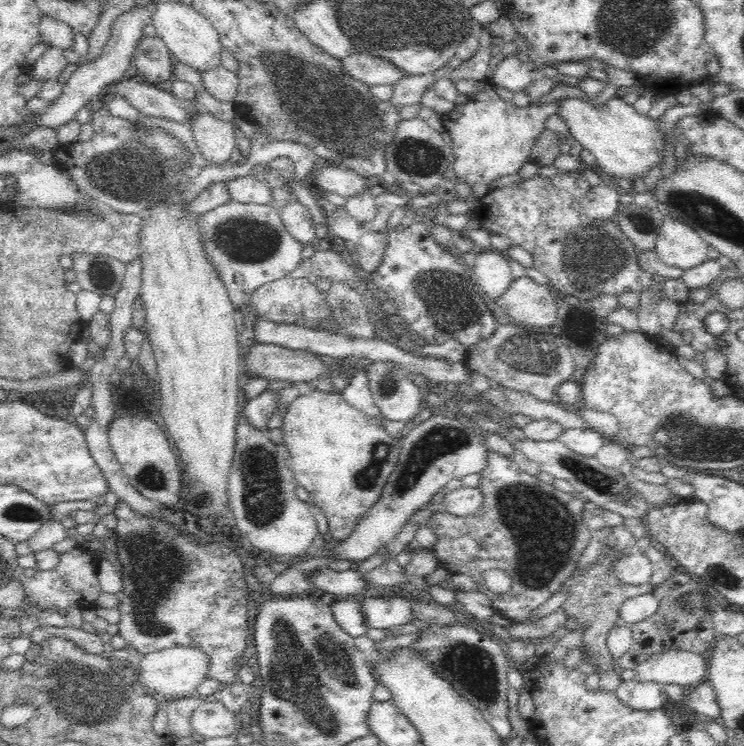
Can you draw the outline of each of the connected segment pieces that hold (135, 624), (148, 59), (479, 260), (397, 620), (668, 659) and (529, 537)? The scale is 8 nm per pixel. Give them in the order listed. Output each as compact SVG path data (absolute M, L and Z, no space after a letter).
M122 500L116 503L113 513L118 518L118 521L111 533L116 536L115 553L118 557L118 562L120 562L119 570L122 572L123 582L123 591L115 594L119 600L117 609L121 614L117 625L119 626L119 634L126 640L127 646L131 646L134 650L138 650L138 652L142 652L143 654L156 652L156 650L164 650L164 648L170 648L170 646L194 646L198 650L203 650L207 654L207 658L209 658L208 679L217 680L224 685L238 680L238 676L236 675L238 674L238 665L242 662L244 648L246 648L246 644L248 645L248 636L250 636L250 630L248 630L248 608L246 607L248 602L246 599L248 586L244 579L244 570L246 568L244 567L245 564L242 564L240 556L234 550L230 550L228 546L224 546L224 544L218 542L197 544L196 541L190 539L190 536L186 535L183 528L182 532L180 532L178 530L179 526L167 522L163 518L148 517L148 515L140 516L134 513L130 505Z
M158 37L140 39L133 50L132 75L149 85L166 87L174 79L175 61L164 41Z
M495 250L477 254L470 271L473 276L476 276L476 282L480 284L482 294L492 297L495 301L508 290L514 280L508 259L502 252Z
M392 596L362 598L361 611L370 628L395 628L412 623L412 605L417 602L406 597Z
M672 649L653 654L633 671L633 680L655 682L659 685L678 684L685 688L706 682L705 654Z
M491 452L488 454L488 464L480 472L480 484L477 487L484 495L482 506L473 518L457 518L450 513L436 513L428 519L427 527L437 536L434 544L436 559L440 567L452 574L470 576L477 587L484 586L484 572L487 570L503 570L512 579L511 589L507 593L490 594L488 587L482 594L490 596L490 602L496 613L504 618L516 620L519 623L531 623L540 618L533 618L531 612L544 604L553 594L561 589L563 582L578 568L583 556L591 529L586 526L583 498L560 492L551 484L541 482L537 476L520 471L511 458Z

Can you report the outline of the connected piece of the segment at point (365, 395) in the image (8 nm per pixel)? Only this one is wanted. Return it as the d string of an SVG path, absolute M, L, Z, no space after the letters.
M366 372L356 373L356 376L350 379L348 386L343 388L340 393L347 404L360 410L368 418L377 420L377 423L379 423L380 416L384 417L382 411L374 405L373 396L368 388Z

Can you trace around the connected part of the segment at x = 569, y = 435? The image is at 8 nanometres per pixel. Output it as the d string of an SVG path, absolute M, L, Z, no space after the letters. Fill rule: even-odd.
M569 428L563 432L558 440L575 454L584 457L596 457L607 441L594 428Z

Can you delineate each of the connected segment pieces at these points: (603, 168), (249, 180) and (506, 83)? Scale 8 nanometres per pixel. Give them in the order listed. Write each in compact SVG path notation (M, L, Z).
M618 96L601 106L592 99L564 98L559 102L557 115L566 122L574 140L596 158L597 170L606 177L625 178L640 187L650 170L663 165L665 136L658 130L657 120L640 114Z
M255 173L245 174L225 181L231 200L242 204L271 204L271 188L265 180L260 180Z
M510 55L498 64L491 79L496 86L516 94L535 83L536 76L530 71L528 64L524 64L517 55Z

